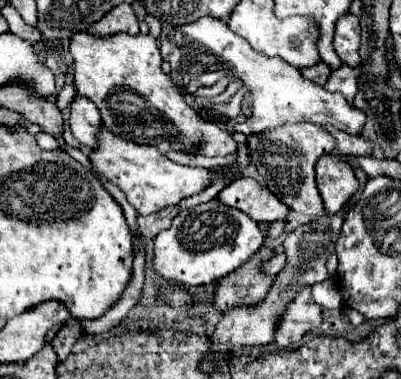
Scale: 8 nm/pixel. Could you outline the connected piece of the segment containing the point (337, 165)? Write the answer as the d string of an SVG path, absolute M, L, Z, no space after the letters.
M329 154L317 162L315 176L327 214L339 212L341 206L359 190L353 168L345 162L333 160Z

